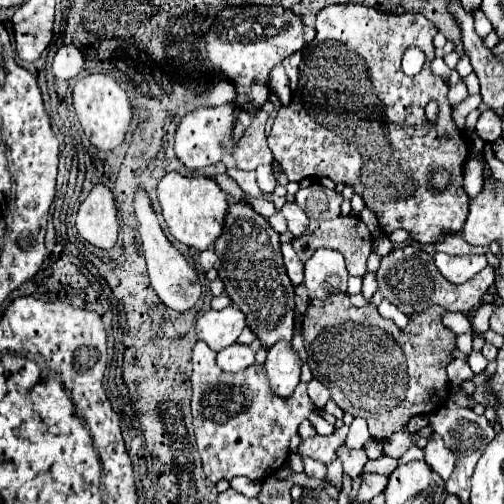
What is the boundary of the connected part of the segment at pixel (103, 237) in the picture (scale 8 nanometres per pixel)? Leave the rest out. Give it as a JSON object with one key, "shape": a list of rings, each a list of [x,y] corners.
{"shape":[[[95,184],[77,212],[77,230],[81,238],[103,250],[113,248],[119,230],[115,212],[111,190],[105,184]]]}

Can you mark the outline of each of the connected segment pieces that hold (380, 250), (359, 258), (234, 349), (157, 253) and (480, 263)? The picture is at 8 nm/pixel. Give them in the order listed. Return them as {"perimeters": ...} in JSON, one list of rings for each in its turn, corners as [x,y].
{"perimeters":[[[[385,234],[373,238],[373,252],[375,252],[375,254],[387,256],[391,250],[393,250],[393,244],[391,244],[391,240],[389,240]]],[[[339,216],[335,220],[311,220],[307,232],[303,232],[301,236],[293,238],[293,248],[297,252],[297,256],[301,258],[301,262],[309,260],[317,248],[331,248],[331,250],[339,250],[345,256],[345,264],[351,276],[363,276],[365,274],[365,262],[371,254],[371,232],[367,232],[365,226],[359,218],[353,216]]],[[[231,344],[217,354],[217,366],[225,372],[239,372],[253,364],[255,350],[243,344]]],[[[143,188],[137,190],[133,206],[135,206],[135,216],[139,220],[139,238],[141,238],[141,244],[143,244],[145,258],[147,258],[147,272],[149,272],[153,290],[157,292],[157,296],[161,298],[161,302],[165,306],[169,306],[177,312],[185,312],[185,310],[193,308],[193,304],[197,302],[197,298],[201,294],[201,284],[199,284],[197,272],[189,266],[189,262],[181,256],[181,252],[165,238],[165,234],[159,226],[157,214],[151,206],[151,198]]],[[[435,254],[435,264],[439,272],[453,284],[463,284],[469,278],[473,278],[477,272],[481,272],[487,266],[485,256],[451,256],[451,254]]]]}

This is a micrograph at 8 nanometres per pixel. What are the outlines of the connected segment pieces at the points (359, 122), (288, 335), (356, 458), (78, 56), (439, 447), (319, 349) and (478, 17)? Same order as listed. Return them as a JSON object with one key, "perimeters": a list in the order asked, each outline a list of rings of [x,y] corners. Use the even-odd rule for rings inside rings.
{"perimeters":[[[[359,4],[325,6],[317,12],[317,34],[307,44],[307,52],[299,64],[297,92],[291,104],[277,110],[269,134],[269,148],[291,182],[301,182],[307,176],[329,176],[335,184],[351,186],[363,196],[365,206],[377,214],[385,234],[405,228],[411,232],[411,238],[421,244],[437,242],[443,232],[459,232],[469,212],[469,200],[461,186],[469,146],[463,134],[453,126],[451,104],[447,100],[449,86],[429,70],[429,62],[435,58],[435,34],[437,26],[423,14],[385,13]],[[413,46],[423,50],[425,66],[419,74],[407,76],[401,70],[401,60],[405,50]],[[431,100],[439,104],[435,122],[425,118],[425,106]],[[435,170],[447,170],[451,174],[451,184],[445,190],[437,192],[429,188],[429,178]]],[[[245,200],[229,206],[225,228],[219,240],[215,240],[215,254],[221,260],[219,278],[265,350],[271,348],[273,340],[291,342],[295,328],[295,288],[287,276],[279,248],[279,234]]],[[[345,444],[339,446],[337,458],[343,462],[343,472],[345,472],[347,476],[351,476],[351,478],[359,476],[361,470],[363,470],[363,466],[365,466],[365,462],[367,462],[365,450],[351,450],[351,448],[347,448]]],[[[63,44],[59,46],[55,58],[53,58],[53,66],[51,72],[55,74],[55,78],[59,80],[71,80],[75,78],[83,68],[83,54],[77,46],[73,44]]],[[[431,436],[427,446],[423,448],[425,462],[443,478],[449,480],[453,468],[455,468],[455,454],[443,444],[441,436]]],[[[335,294],[325,300],[311,300],[307,312],[301,318],[307,364],[313,372],[313,378],[329,388],[331,398],[343,412],[365,418],[369,424],[369,434],[375,440],[385,440],[393,432],[401,430],[413,416],[429,414],[437,406],[443,406],[449,398],[449,380],[445,366],[451,360],[449,354],[455,348],[457,336],[441,322],[443,314],[445,308],[431,306],[419,314],[411,314],[405,328],[397,328],[391,320],[385,320],[373,304],[367,304],[363,308],[351,306],[347,294]]],[[[481,9],[474,14],[475,30],[481,38],[485,38],[493,30],[491,22],[487,19]]]]}

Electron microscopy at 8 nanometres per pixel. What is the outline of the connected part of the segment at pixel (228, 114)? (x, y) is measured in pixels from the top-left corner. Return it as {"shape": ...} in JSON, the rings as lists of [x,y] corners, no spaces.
{"shape":[[[225,104],[219,108],[197,108],[189,112],[175,134],[175,154],[189,168],[199,170],[205,166],[217,164],[223,154],[233,148],[233,104]]]}

